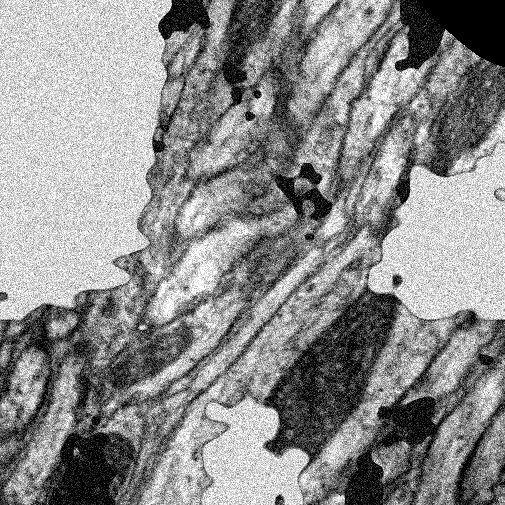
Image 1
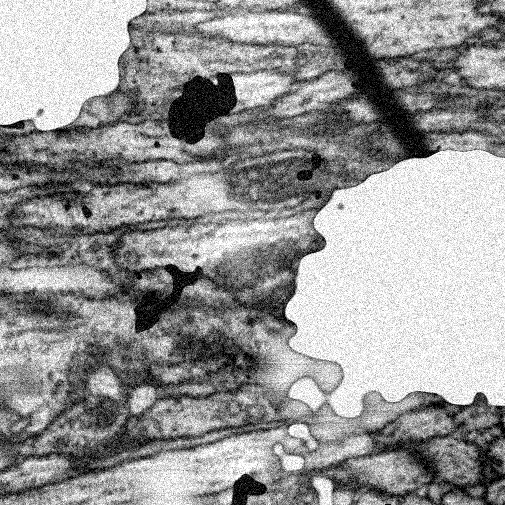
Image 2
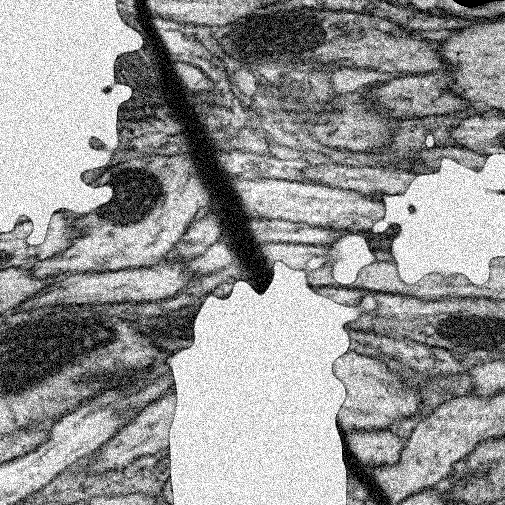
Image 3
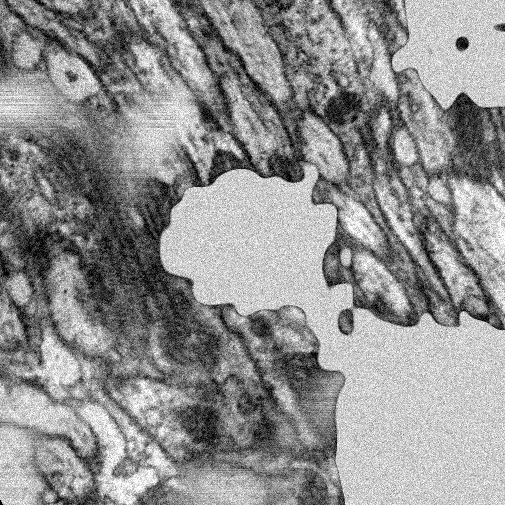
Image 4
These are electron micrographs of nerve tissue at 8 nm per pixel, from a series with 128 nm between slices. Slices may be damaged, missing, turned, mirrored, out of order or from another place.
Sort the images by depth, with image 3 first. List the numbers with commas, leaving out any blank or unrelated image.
3, 4, 2, 1

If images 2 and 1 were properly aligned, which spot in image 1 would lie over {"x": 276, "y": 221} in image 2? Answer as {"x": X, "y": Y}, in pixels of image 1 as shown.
{"x": 308, "y": 279}

